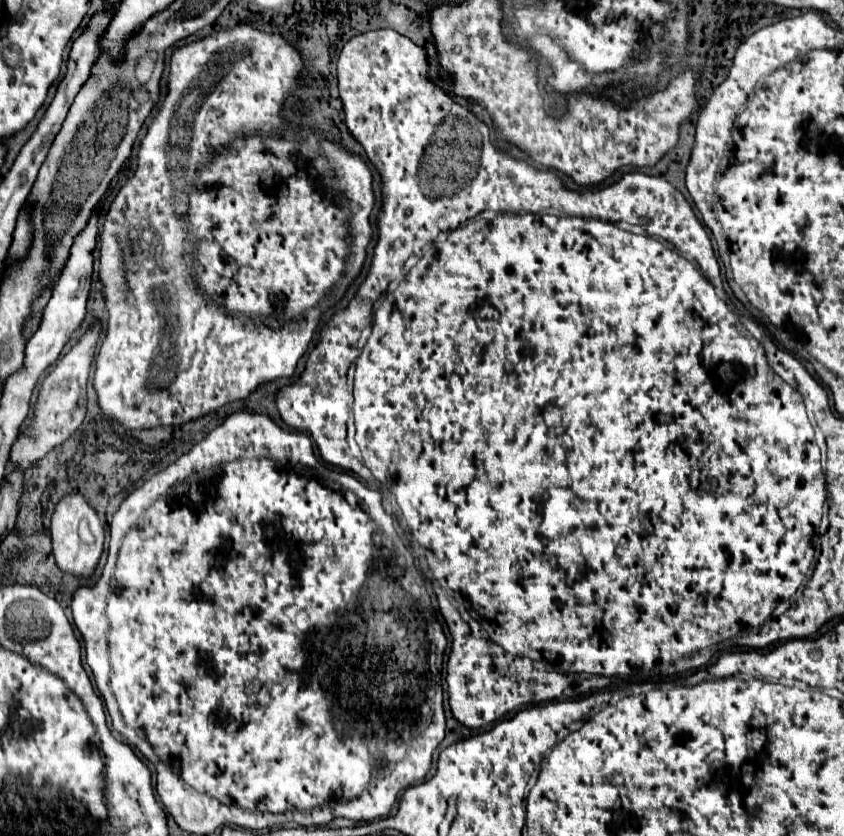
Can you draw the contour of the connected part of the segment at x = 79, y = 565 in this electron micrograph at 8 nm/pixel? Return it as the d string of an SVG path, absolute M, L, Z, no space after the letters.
M80 494L62 498L52 514L50 534L52 534L52 548L54 548L54 558L56 558L58 568L72 576L90 578L100 562L102 544L104 544L102 522L96 516L94 508Z

